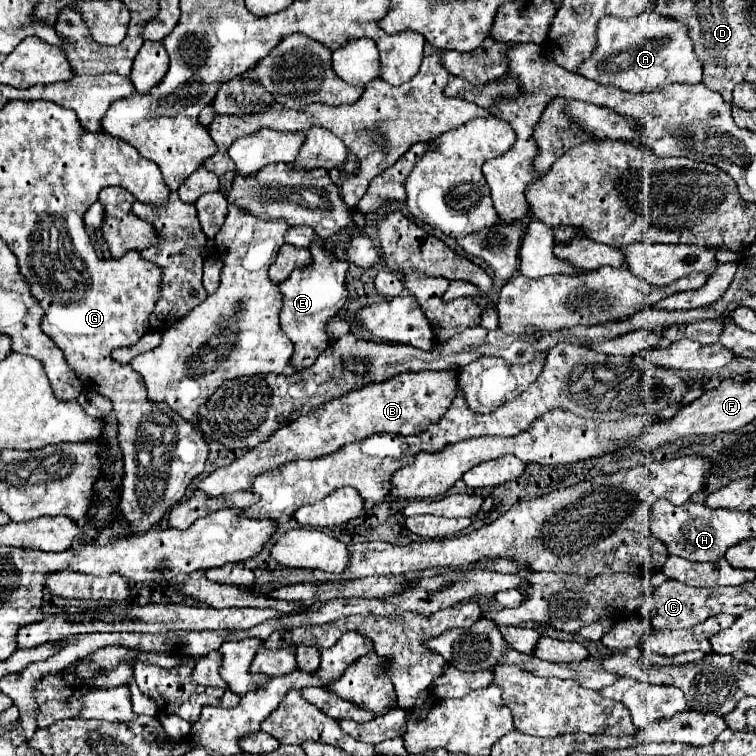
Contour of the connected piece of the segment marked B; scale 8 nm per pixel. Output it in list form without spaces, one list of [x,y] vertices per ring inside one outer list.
[[[418,371],[418,373],[400,373],[388,381],[366,385],[362,389],[350,391],[338,399],[328,401],[322,409],[316,409],[298,421],[292,421],[280,427],[266,443],[260,443],[256,449],[248,451],[244,457],[236,459],[228,467],[216,469],[212,475],[198,483],[198,489],[210,497],[228,495],[236,491],[248,491],[254,479],[262,473],[276,471],[282,465],[296,459],[318,459],[330,453],[336,453],[344,445],[362,441],[374,433],[394,433],[394,435],[416,435],[426,431],[432,423],[438,423],[458,389],[458,371]]]

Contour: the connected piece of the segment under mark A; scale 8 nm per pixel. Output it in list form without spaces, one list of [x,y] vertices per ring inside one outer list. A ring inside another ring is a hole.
[[[656,11],[630,19],[606,15],[598,25],[598,47],[592,57],[580,65],[578,73],[602,85],[612,83],[624,91],[642,93],[672,81],[702,81],[702,61],[694,53],[688,27],[674,17]]]

